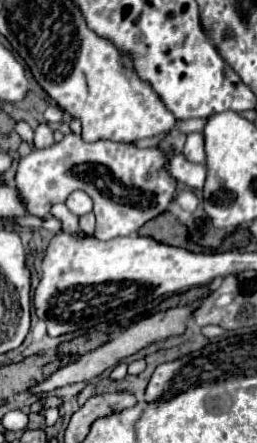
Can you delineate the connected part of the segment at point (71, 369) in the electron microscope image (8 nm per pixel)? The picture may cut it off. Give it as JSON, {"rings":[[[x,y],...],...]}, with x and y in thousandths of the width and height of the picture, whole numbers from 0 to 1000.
{"rings":[[[689,691],[689,695],[658,695],[642,704],[619,704],[603,713],[580,713],[564,722],[541,722],[533,731],[502,736],[494,745],[479,745],[463,758],[440,758],[424,763],[416,777],[401,777],[393,786],[331,799],[331,804],[307,804],[292,808],[276,822],[261,822],[253,831],[230,831],[191,858],[160,862],[152,871],[121,876],[121,885],[191,885],[191,880],[214,880],[230,871],[261,871],[261,867],[292,867],[292,862],[339,862],[339,858],[362,858],[377,849],[393,849],[416,831],[440,831],[447,822],[463,822],[471,813],[533,799],[541,790],[556,790],[564,781],[580,777],[603,777],[603,772],[626,772],[626,767],[650,767],[665,758],[704,758],[720,745],[728,745],[728,722],[751,713],[751,695],[743,691]]]}

